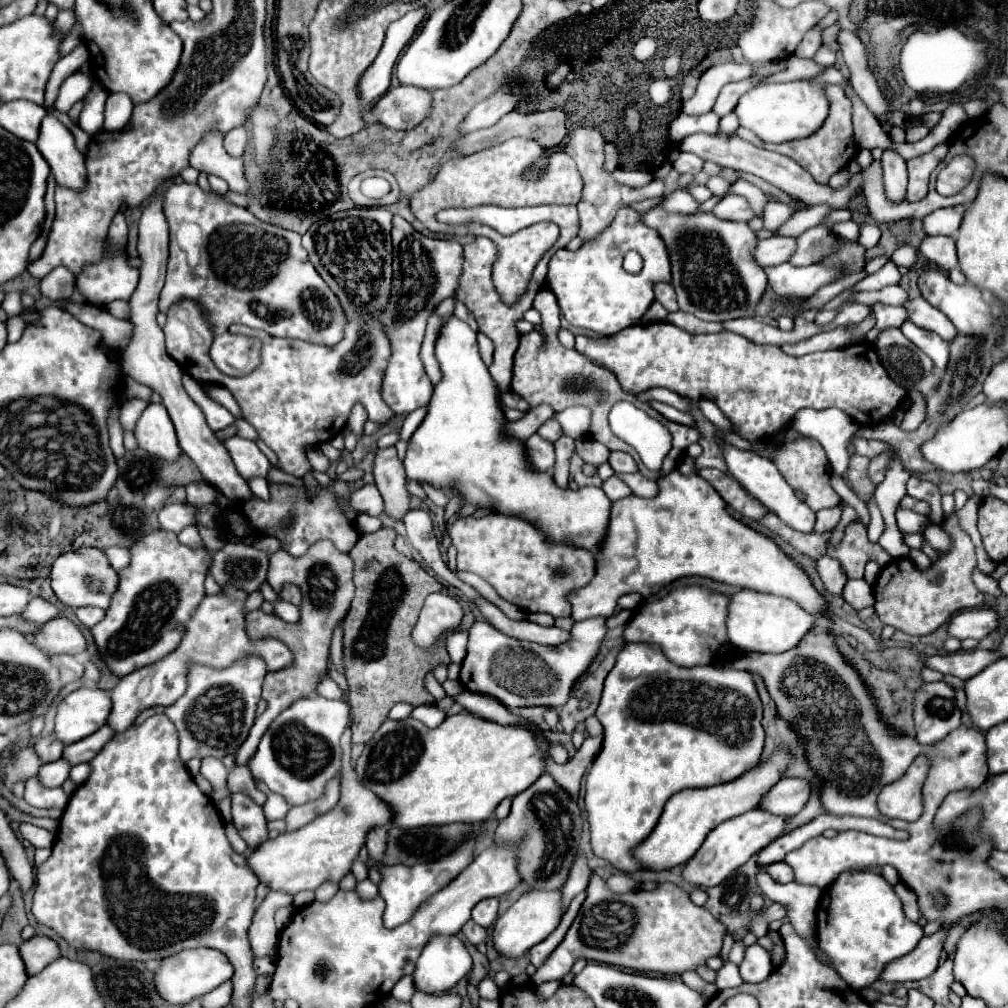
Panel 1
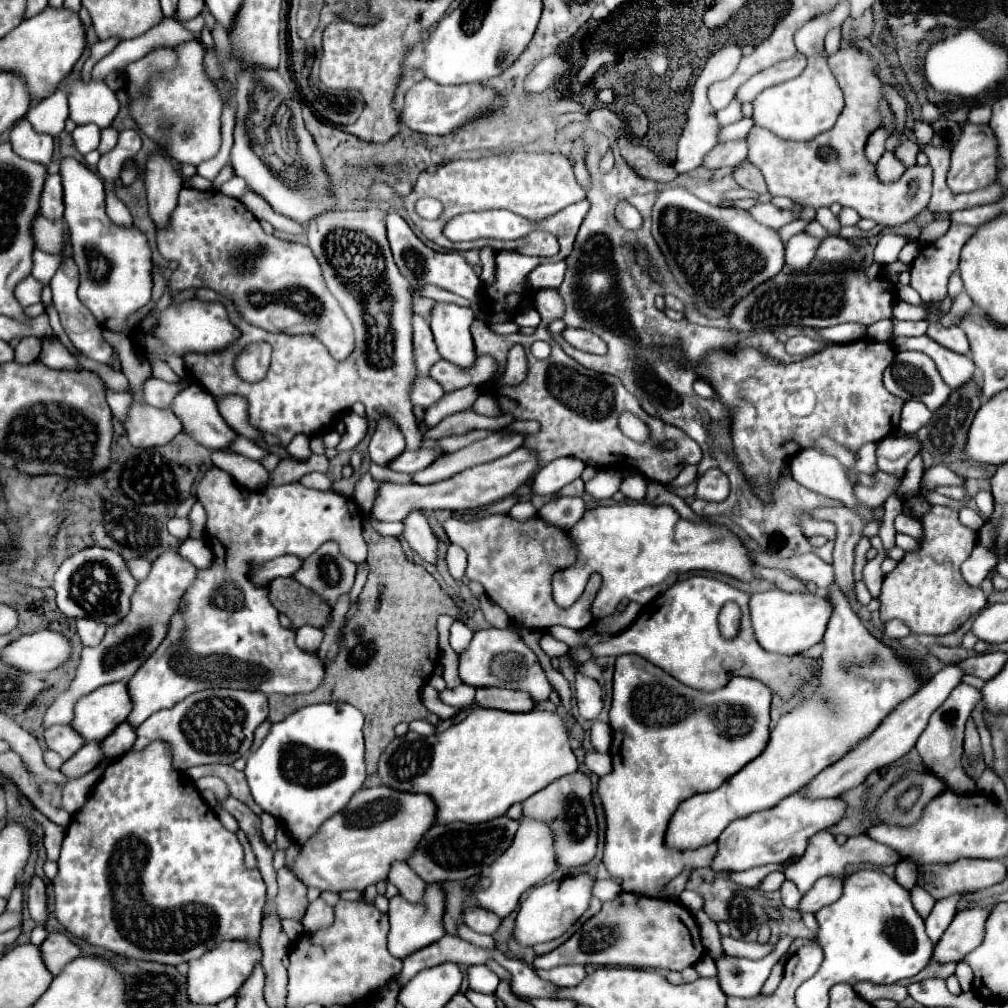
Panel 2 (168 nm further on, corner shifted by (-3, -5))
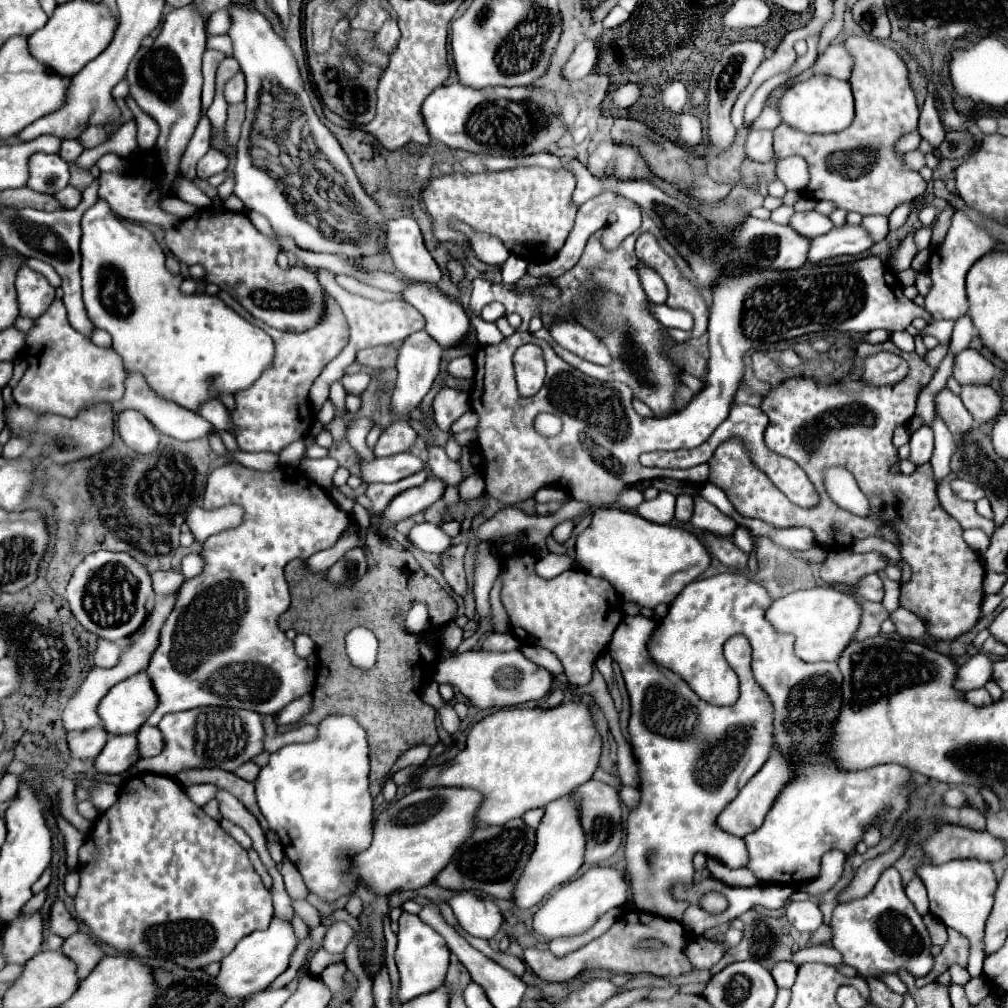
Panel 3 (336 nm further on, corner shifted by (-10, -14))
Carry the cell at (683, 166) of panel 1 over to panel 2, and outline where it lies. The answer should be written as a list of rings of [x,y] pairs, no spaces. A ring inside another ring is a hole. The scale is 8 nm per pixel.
[[[746,139],[742,141],[730,141],[714,147],[708,157],[704,159],[706,169],[720,169],[728,165],[736,165],[748,157],[748,143]]]

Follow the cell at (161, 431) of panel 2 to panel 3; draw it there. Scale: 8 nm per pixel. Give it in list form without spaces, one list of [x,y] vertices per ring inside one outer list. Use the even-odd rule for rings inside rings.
[[[123,410],[117,416],[117,430],[123,442],[139,454],[155,452],[161,440],[159,430],[155,430],[155,426],[141,412],[135,410]]]

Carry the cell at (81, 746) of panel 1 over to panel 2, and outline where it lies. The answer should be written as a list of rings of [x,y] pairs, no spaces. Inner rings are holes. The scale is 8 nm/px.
[[[124,721],[112,731],[112,735],[108,735],[102,741],[102,751],[108,759],[116,759],[122,757],[126,751],[130,751],[134,741],[136,741],[136,729],[132,729],[132,725]]]

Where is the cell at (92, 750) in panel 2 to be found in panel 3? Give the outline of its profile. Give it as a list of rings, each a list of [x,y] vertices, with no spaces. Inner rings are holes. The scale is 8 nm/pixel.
[[[135,734],[111,736],[101,754],[95,758],[93,770],[97,774],[123,774],[135,760],[139,760]]]

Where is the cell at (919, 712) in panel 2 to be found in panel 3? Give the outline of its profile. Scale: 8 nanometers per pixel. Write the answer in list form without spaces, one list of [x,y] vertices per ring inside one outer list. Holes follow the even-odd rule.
[[[975,654],[973,658],[969,658],[957,672],[957,680],[955,680],[955,690],[959,692],[967,692],[967,690],[975,690],[975,688],[983,688],[985,682],[991,680],[991,660],[985,654]]]

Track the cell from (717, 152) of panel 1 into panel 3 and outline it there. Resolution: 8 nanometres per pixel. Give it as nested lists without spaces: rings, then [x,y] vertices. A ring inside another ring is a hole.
[[[773,100],[771,108],[765,108],[761,112],[761,116],[749,126],[749,132],[751,130],[773,130],[775,126],[779,126],[779,114],[777,114],[777,100]]]

